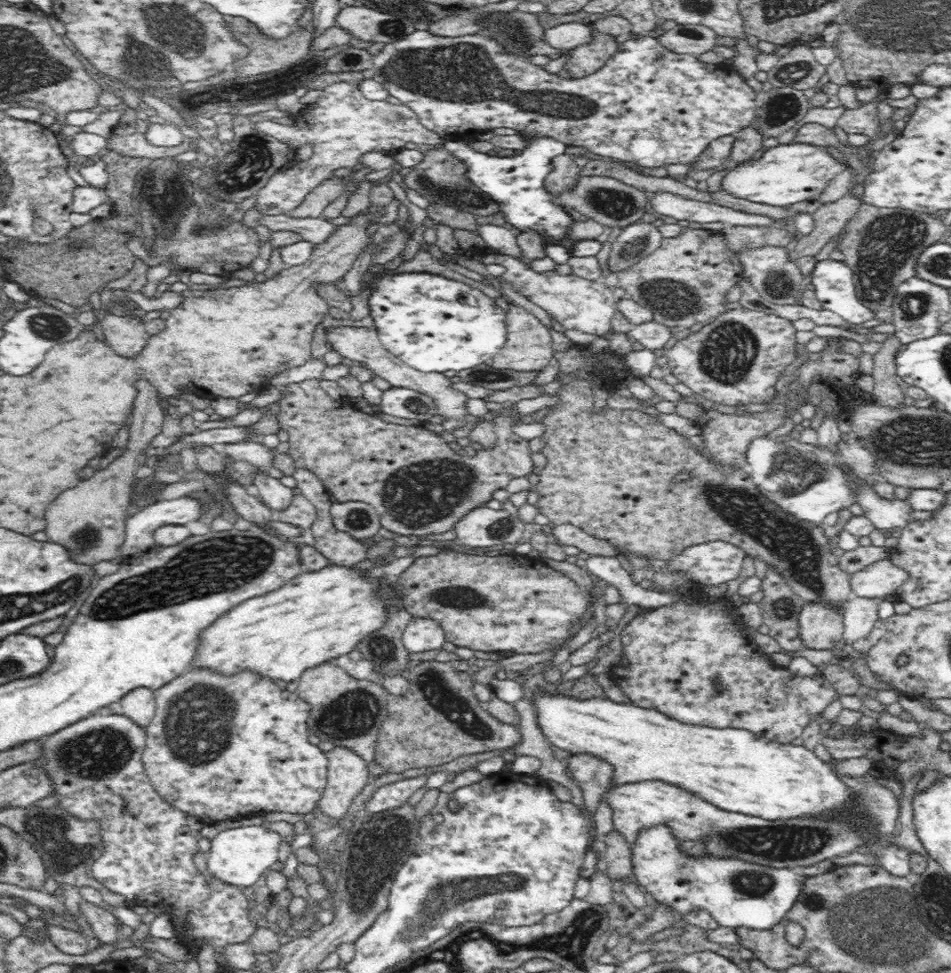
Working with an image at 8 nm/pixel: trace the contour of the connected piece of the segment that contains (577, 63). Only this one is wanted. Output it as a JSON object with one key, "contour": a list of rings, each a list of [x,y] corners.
{"contour":[[[593,24],[589,26],[592,36],[590,43],[564,51],[568,56],[566,70],[570,74],[578,74],[578,77],[589,76],[603,68],[618,46],[614,36],[600,33]]]}

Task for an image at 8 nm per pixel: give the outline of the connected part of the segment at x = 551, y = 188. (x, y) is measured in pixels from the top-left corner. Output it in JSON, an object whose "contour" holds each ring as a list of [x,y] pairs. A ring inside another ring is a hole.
{"contour":[[[560,154],[552,159],[553,169],[547,174],[544,186],[551,194],[558,195],[566,188],[572,188],[581,176],[581,167],[571,154]]]}

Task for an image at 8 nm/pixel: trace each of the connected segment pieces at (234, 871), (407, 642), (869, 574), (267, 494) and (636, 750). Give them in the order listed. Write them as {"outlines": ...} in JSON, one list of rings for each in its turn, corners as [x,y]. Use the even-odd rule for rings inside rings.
{"outlines":[[[[270,823],[260,826],[239,826],[231,824],[231,829],[220,832],[211,840],[208,854],[208,872],[220,882],[247,889],[260,880],[260,876],[278,861],[278,852],[285,837],[269,828]]],[[[412,618],[403,632],[402,642],[408,652],[416,654],[440,649],[446,642],[446,635],[439,622],[428,618]]],[[[878,560],[852,574],[852,595],[867,599],[882,600],[895,595],[895,590],[904,584],[908,573],[890,560]]],[[[265,472],[254,478],[254,493],[266,506],[276,512],[288,510],[294,496],[290,488],[282,486],[280,480],[270,478]]],[[[540,688],[534,691],[536,722],[552,745],[570,753],[588,753],[612,766],[610,788],[644,780],[664,780],[698,794],[706,802],[728,812],[760,816],[764,820],[800,818],[834,814],[830,808],[842,808],[852,800],[848,787],[836,777],[828,762],[817,758],[803,745],[777,743],[746,729],[688,726],[654,708],[640,708],[631,703],[618,703],[608,697],[576,698],[573,694],[551,693]]]]}

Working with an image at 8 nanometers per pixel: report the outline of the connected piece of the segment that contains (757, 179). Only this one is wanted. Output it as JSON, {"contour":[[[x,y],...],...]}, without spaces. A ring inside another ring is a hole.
{"contour":[[[796,142],[774,146],[756,162],[740,163],[732,172],[725,174],[721,185],[730,194],[750,202],[787,207],[823,197],[829,182],[848,167],[850,164],[847,161],[834,157],[826,147]]]}

